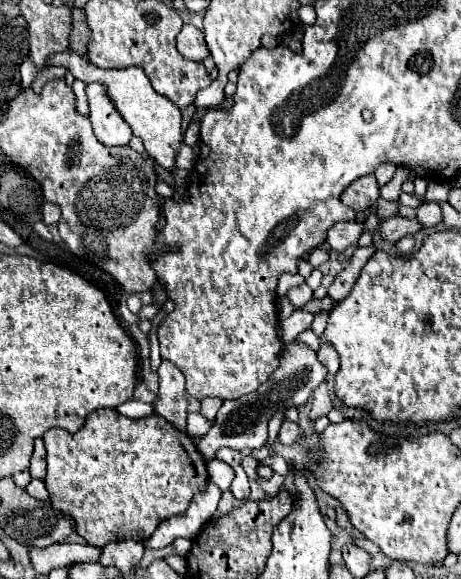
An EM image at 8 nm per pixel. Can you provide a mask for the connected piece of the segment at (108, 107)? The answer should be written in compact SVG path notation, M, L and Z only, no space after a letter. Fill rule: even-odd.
M89 84L87 86L89 96L89 120L93 124L95 136L103 146L129 146L133 134L127 122L121 118L121 114L115 110L113 102L107 98L101 84Z

